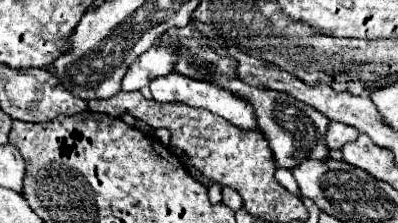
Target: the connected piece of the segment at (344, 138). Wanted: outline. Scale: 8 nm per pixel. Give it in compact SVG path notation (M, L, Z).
M330 121L328 133L326 133L326 145L328 145L328 149L340 149L344 143L348 143L356 137L358 137L356 127L350 127L340 121Z

